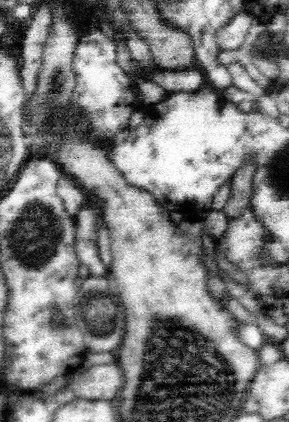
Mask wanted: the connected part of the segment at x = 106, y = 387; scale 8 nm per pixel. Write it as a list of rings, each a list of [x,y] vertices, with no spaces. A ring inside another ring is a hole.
[[[116,362],[94,365],[73,374],[69,382],[77,398],[110,400],[123,387],[123,370]]]

